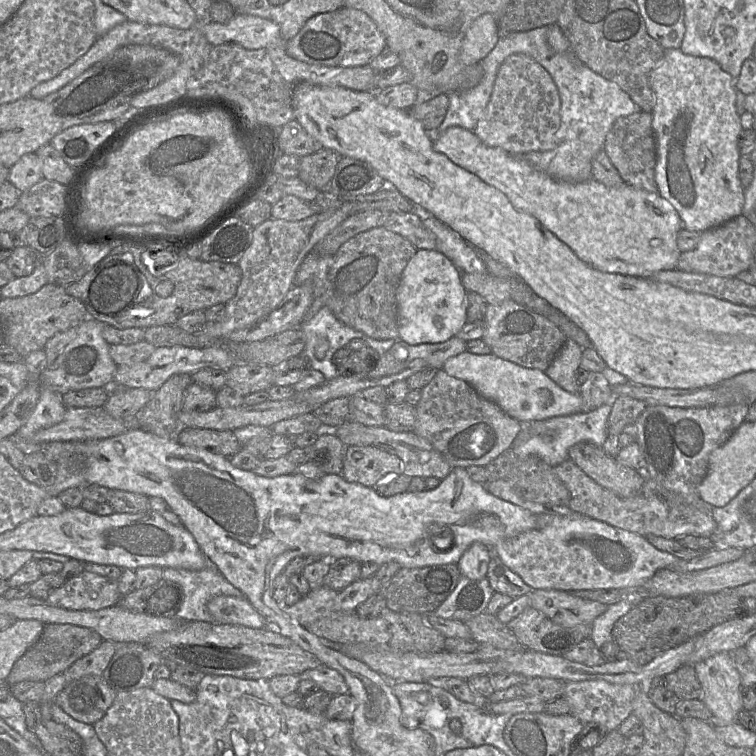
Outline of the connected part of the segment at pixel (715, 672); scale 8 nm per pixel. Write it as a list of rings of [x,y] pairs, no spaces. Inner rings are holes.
[[[722,652],[711,656],[694,666],[702,688],[702,700],[711,712],[711,722],[715,727],[737,722],[739,712],[744,709],[741,695],[741,678],[736,669],[732,653]]]

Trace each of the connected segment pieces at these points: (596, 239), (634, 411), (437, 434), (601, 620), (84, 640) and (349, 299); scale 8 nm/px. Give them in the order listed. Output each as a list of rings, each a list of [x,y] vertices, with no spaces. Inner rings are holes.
[[[457,126],[438,134],[433,140],[433,149],[503,193],[514,208],[538,220],[581,261],[599,271],[649,279],[657,272],[677,269],[681,254],[677,247],[677,235],[683,225],[675,208],[658,193],[648,193],[629,184],[608,187],[594,179],[578,183],[560,181],[522,158],[501,148],[485,145],[473,131]]]
[[[615,396],[612,401],[612,410],[608,418],[608,434],[619,435],[625,426],[634,424],[643,413],[647,404],[629,396]]]
[[[443,368],[437,369],[432,380],[421,389],[421,399],[415,408],[416,421],[412,432],[428,440],[452,468],[485,467],[514,445],[523,428],[521,422],[506,414],[495,402],[482,397],[469,383],[449,375]]]
[[[629,593],[616,604],[611,604],[591,624],[590,639],[600,650],[602,645],[612,641],[612,629],[618,619],[627,614],[642,599],[650,595],[646,593]]]
[[[47,624],[36,643],[14,663],[6,681],[10,685],[22,681],[45,682],[57,674],[64,673],[78,659],[95,650],[102,641],[103,638],[99,633],[87,627],[72,624]]]
[[[384,226],[374,227],[353,236],[344,242],[333,255],[333,263],[329,268],[324,283],[324,292],[321,296],[325,306],[340,322],[372,338],[378,340],[400,339],[396,290],[403,270],[416,252],[417,248],[408,239]]]

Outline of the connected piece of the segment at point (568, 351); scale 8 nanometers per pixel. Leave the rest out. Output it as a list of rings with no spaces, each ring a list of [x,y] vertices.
[[[567,340],[545,374],[567,392],[577,393],[577,370],[580,367],[582,352],[583,349],[575,341]]]

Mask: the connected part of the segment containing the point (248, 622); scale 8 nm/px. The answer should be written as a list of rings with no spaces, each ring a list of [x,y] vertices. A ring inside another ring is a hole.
[[[215,596],[210,599],[207,607],[218,624],[237,624],[257,629],[268,626],[266,619],[246,597]]]

